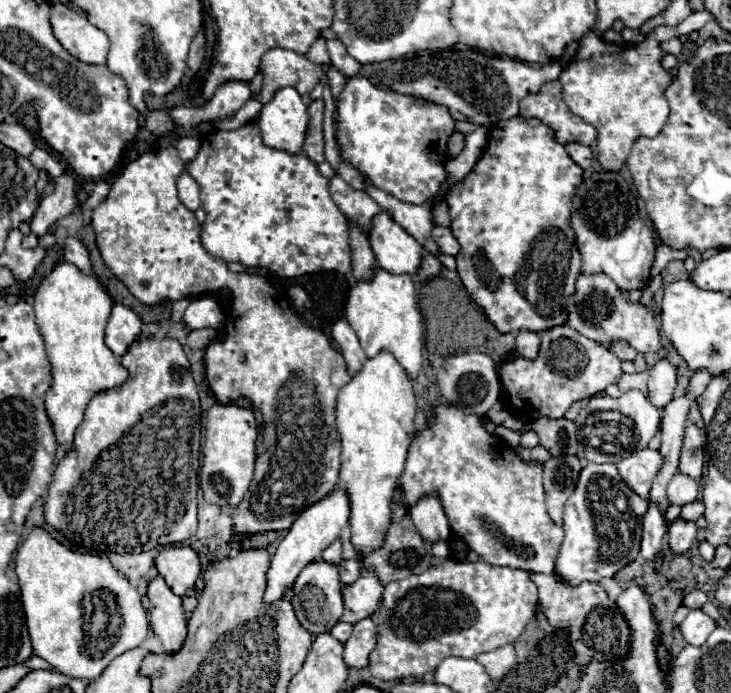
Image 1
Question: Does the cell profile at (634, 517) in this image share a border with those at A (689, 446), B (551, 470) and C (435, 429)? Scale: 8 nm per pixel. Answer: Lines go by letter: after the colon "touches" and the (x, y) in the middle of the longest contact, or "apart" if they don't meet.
A: apart
B: touches (572, 493)
C: touches (559, 548)

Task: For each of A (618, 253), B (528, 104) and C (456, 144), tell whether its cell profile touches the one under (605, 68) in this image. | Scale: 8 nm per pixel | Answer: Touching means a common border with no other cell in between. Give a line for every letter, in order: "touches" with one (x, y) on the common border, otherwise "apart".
A: touches (612, 170)
B: touches (575, 113)
C: apart

